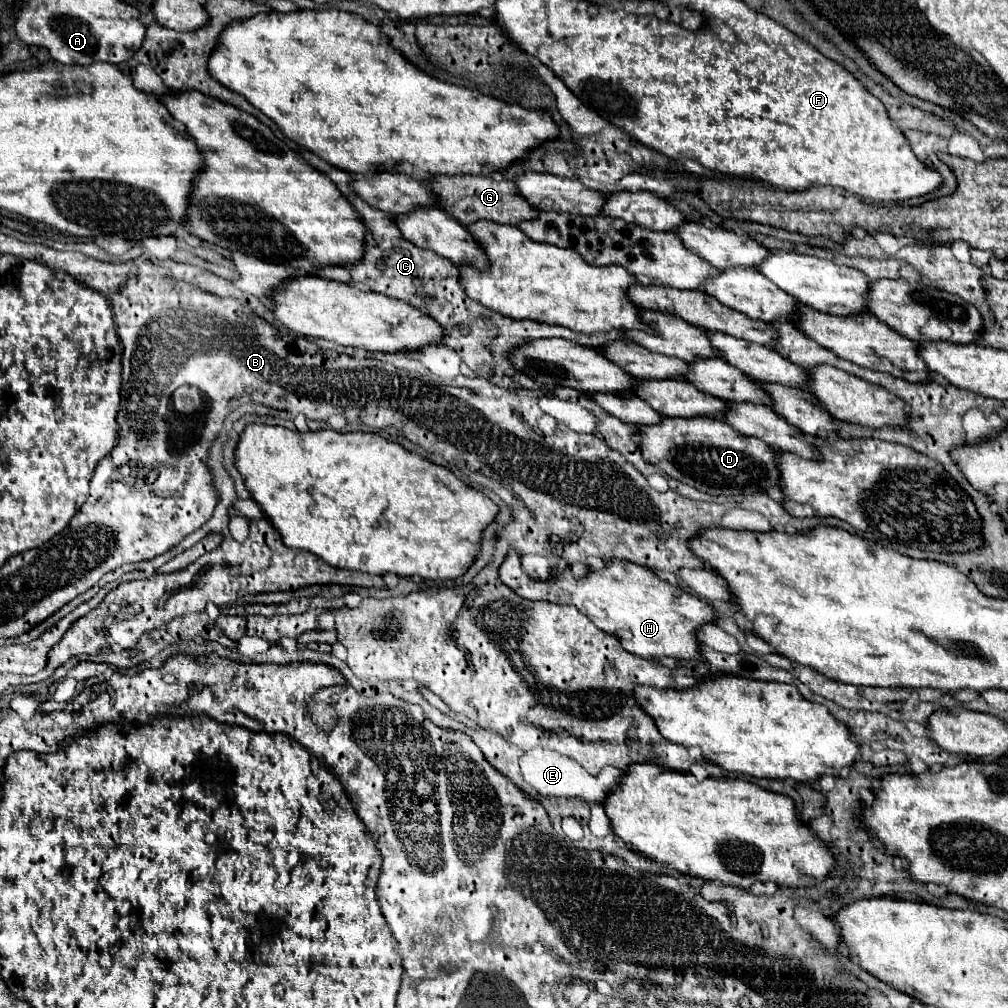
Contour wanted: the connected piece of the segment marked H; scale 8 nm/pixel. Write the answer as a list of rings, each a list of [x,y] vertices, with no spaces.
[[[511,550],[507,560],[503,562],[503,566],[499,568],[499,576],[507,586],[511,586],[511,590],[515,590],[519,596],[523,596],[527,600],[547,600],[547,602],[555,602],[555,604],[577,606],[585,616],[589,616],[589,620],[595,626],[599,626],[601,630],[617,636],[627,652],[637,654],[637,656],[647,658],[647,660],[673,656],[677,660],[699,660],[701,662],[703,656],[701,656],[701,644],[697,640],[697,630],[705,624],[715,622],[715,612],[707,602],[703,602],[697,596],[681,590],[675,584],[669,584],[669,582],[661,580],[647,566],[639,566],[639,564],[633,564],[633,562],[609,560],[607,568],[591,570],[587,574],[587,578],[583,578],[583,580],[575,580],[571,570],[567,568],[567,570],[563,570],[563,574],[553,576],[551,582],[537,582],[537,580],[531,580],[531,578],[525,576],[525,572],[521,570],[521,556]]]

